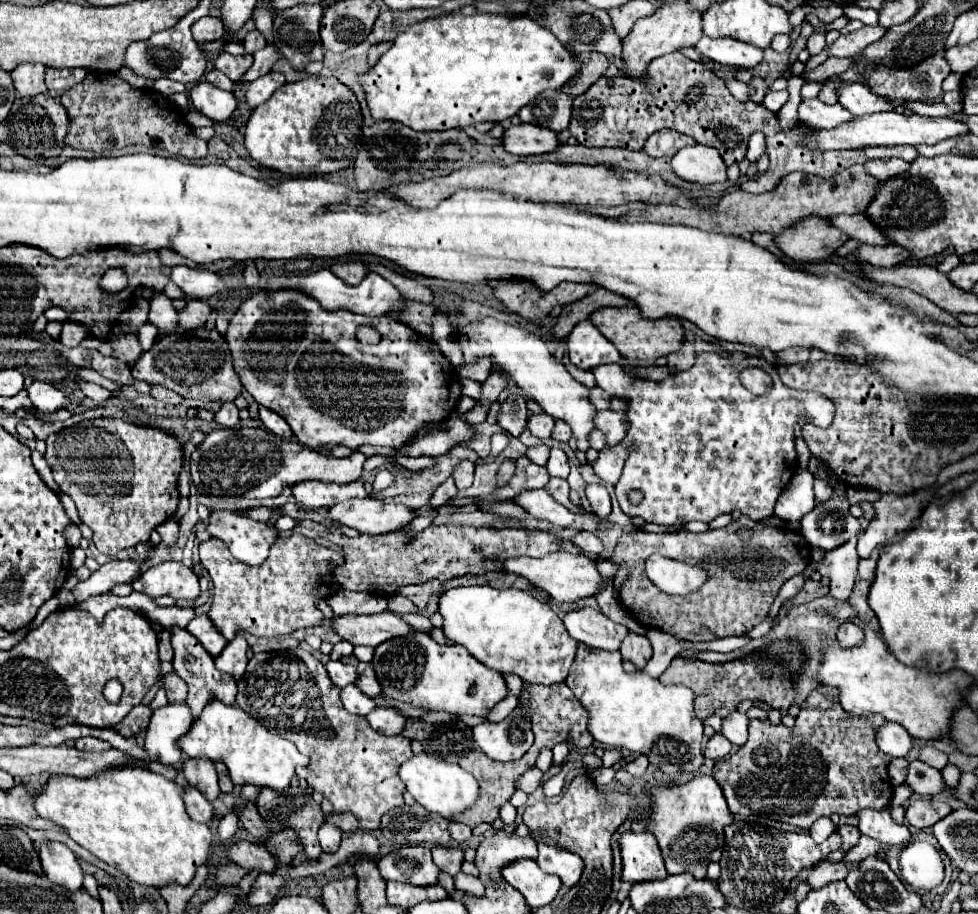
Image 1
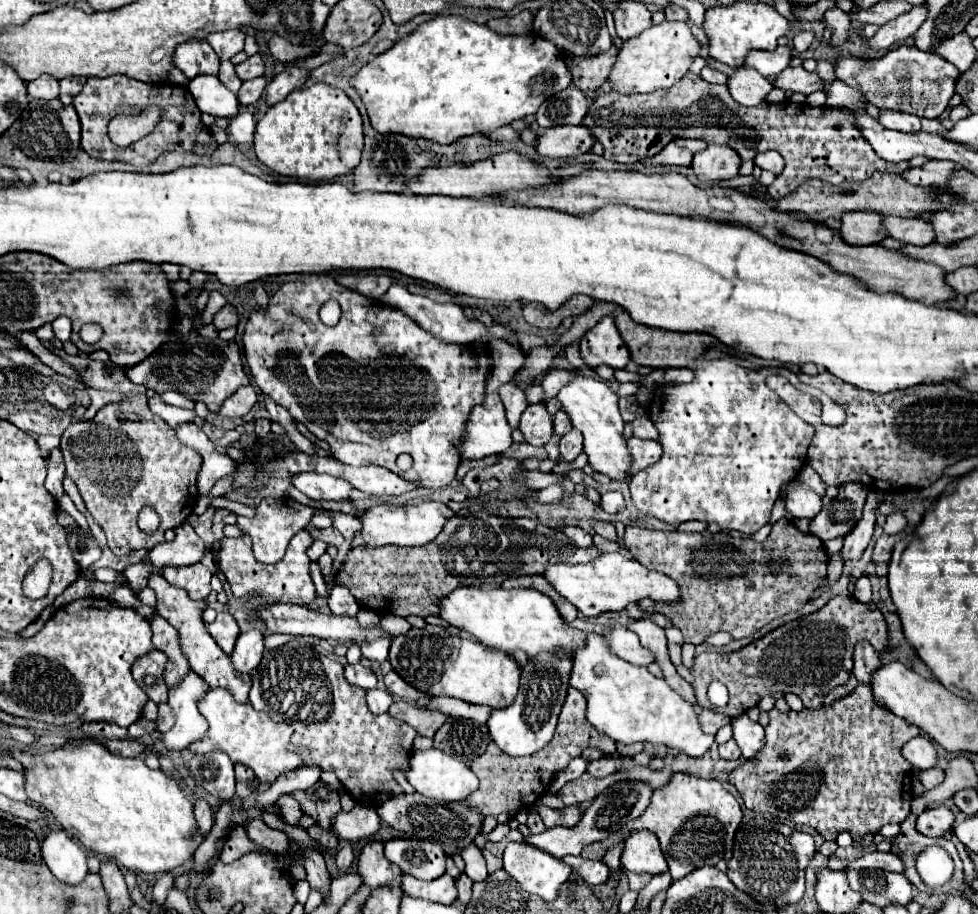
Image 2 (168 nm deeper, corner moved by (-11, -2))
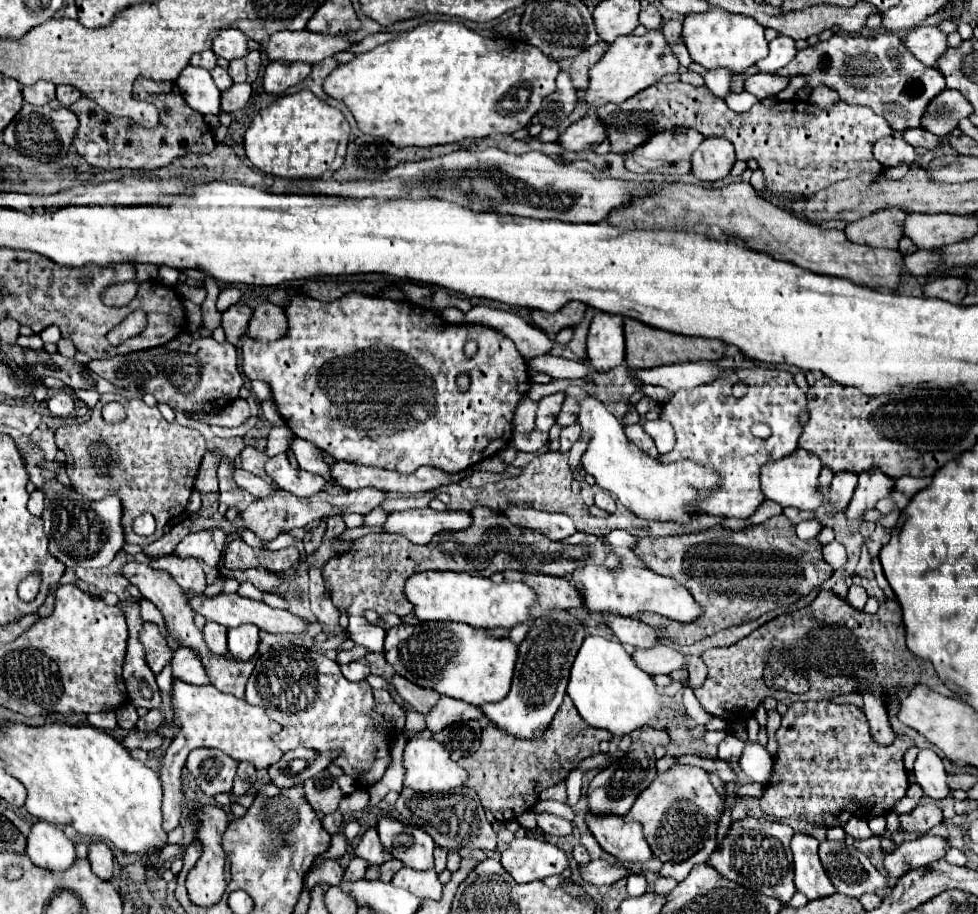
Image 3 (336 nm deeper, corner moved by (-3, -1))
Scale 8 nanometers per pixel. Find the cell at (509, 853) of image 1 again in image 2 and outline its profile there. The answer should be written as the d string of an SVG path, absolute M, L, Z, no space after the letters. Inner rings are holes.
M617 782L611 788L607 788L605 792L601 792L593 800L593 804L585 810L583 818L581 818L581 822L577 826L573 826L573 828L555 826L555 828L549 828L549 830L541 832L541 834L525 836L523 842L533 844L535 848L541 848L543 852L549 852L555 858L563 858L565 854L579 856L579 852L581 852L583 846L605 840L613 832L621 830L629 820L633 820L639 814L643 814L643 810L649 804L649 798L651 798L651 788L647 784L643 784L643 782Z

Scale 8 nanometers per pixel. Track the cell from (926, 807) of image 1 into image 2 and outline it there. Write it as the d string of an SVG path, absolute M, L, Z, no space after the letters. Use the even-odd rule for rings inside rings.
M931 806L917 818L917 830L925 836L943 836L953 822L955 814L947 806Z

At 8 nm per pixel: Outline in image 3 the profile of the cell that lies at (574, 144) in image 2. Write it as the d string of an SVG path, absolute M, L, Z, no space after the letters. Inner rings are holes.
M585 115L581 121L573 123L567 131L563 131L559 143L567 151L585 151L607 139L607 131L603 131L603 123L595 119L595 115Z

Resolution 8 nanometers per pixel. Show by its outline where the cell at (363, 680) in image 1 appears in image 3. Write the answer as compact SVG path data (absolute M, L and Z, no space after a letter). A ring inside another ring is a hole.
M395 675L393 677L393 687L395 691L401 695L401 699L415 711L427 715L431 711L431 707L435 707L437 699L441 697L437 691L431 691L431 689L423 689L423 687L417 687L415 683L407 681L405 677L401 675Z

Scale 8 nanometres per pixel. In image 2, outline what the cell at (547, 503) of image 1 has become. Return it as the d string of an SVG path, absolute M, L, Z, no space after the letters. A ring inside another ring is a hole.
M591 520L591 526L593 526L593 530L595 530L599 536L603 536L603 538L607 538L607 540L611 540L611 542L617 542L617 532L615 532L615 526L613 526L613 524L599 522L599 520Z

